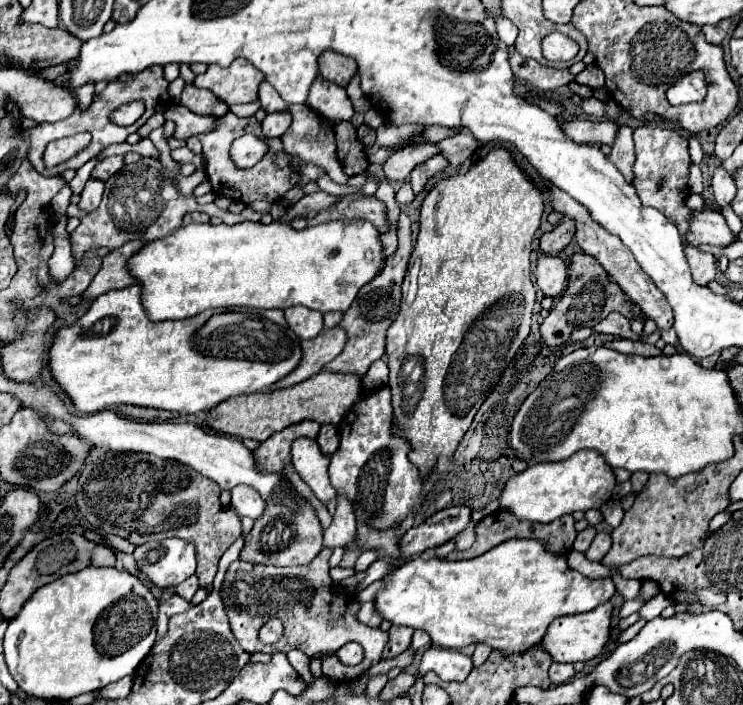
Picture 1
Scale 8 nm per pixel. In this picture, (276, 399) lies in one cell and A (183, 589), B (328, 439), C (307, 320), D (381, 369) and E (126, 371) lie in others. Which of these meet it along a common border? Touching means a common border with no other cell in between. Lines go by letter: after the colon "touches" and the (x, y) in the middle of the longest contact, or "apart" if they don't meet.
A: apart
B: touches (330, 424)
C: apart
D: touches (361, 384)
E: touches (237, 395)

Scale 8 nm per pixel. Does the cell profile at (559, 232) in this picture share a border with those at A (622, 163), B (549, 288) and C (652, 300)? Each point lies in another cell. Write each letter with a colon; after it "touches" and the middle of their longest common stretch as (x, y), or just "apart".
A: apart
B: touches (547, 254)
C: touches (574, 226)

